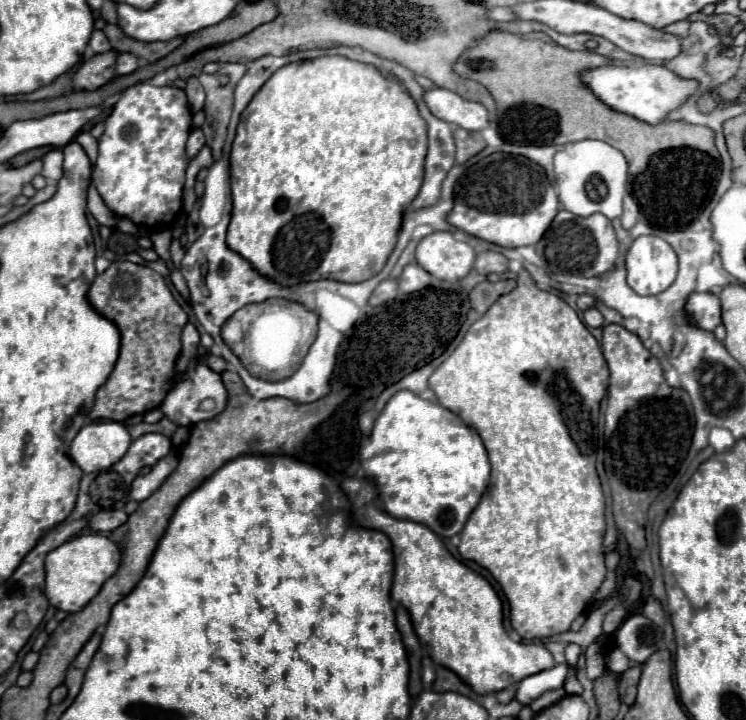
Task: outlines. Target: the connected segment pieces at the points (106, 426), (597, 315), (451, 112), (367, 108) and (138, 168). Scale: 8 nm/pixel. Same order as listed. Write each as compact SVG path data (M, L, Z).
M121 422L87 424L73 438L69 456L83 472L101 472L123 458L131 436Z
M587 308L585 314L583 314L583 320L585 320L585 324L591 326L591 328L603 326L603 316L601 316L601 312L599 312L597 308Z
M445 88L427 90L425 102L437 118L449 124L455 124L459 128L477 132L489 126L489 112L483 104L469 102L451 90L445 90Z
M319 56L319 58L313 58L313 60L303 60L303 62L291 62L283 68L279 68L263 86L261 90L253 96L251 104L243 110L241 114L241 122L237 126L237 136L233 140L233 150L231 150L231 192L233 192L233 214L231 214L231 224L229 224L229 230L227 230L227 244L231 250L237 250L245 260L253 262L255 270L265 274L267 278L273 278L277 280L281 286L295 286L295 284L301 284L301 282L311 282L311 280L321 280L321 278L341 278L341 282L361 282L361 278L371 278L373 274L377 274L377 270L383 270L389 254L393 252L395 248L395 242L397 242L397 234L399 234L399 228L401 228L401 218L403 218L403 210L407 210L407 206L415 200L419 188L421 188L421 182L423 182L423 162L425 162L425 156L427 156L427 124L425 120L421 118L419 110L417 110L417 104L415 100L409 96L409 92L403 88L401 80L395 78L395 76L385 76L381 70L377 70L373 64L365 64L365 62L357 62L357 60L349 60L345 56Z
M139 82L131 88L127 88L121 96L121 100L115 104L111 116L105 120L105 132L101 134L99 138L99 156L97 156L97 162L93 166L93 186L97 188L97 192L101 194L103 202L107 204L107 208L111 212L115 212L117 216L123 216L123 218L129 218L131 222L139 224L139 226L147 226L147 228L155 228L155 226L171 226L171 222L179 216L181 212L181 198L183 198L183 184L185 184L185 168L189 164L189 158L185 154L185 142L187 142L187 136L191 132L191 110L187 106L187 98L185 98L185 92L175 88L175 86L163 86L163 88L157 88L157 86L151 86L149 82Z

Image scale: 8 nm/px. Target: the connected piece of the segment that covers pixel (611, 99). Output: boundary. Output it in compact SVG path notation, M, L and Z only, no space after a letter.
M649 62L645 66L609 64L583 72L581 80L595 92L597 98L601 98L613 110L631 114L649 124L659 124L661 120L665 120L671 110L681 106L697 90L695 80L683 80L671 70L663 68L659 62Z

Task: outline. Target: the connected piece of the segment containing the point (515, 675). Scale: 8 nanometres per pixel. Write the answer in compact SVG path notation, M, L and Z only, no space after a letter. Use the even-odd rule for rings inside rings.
M347 478L341 488L345 494L355 492L353 520L361 526L383 530L391 538L395 554L391 596L409 610L413 628L435 664L451 668L477 694L499 692L555 666L545 646L515 642L507 636L503 628L503 604L495 588L481 574L457 562L433 530L417 522L393 518L381 510L373 480Z

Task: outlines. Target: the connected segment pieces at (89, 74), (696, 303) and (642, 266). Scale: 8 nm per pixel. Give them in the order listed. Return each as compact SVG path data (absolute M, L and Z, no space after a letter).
M115 50L97 54L97 56L85 60L79 66L79 70L71 76L71 88L73 90L77 90L77 88L97 90L113 78L113 70L115 70Z
M695 292L689 296L687 302L687 314L693 316L693 320L703 328L713 332L721 324L721 302L719 296L709 292Z
M641 236L627 252L627 284L641 296L667 290L677 276L677 254L657 236Z

